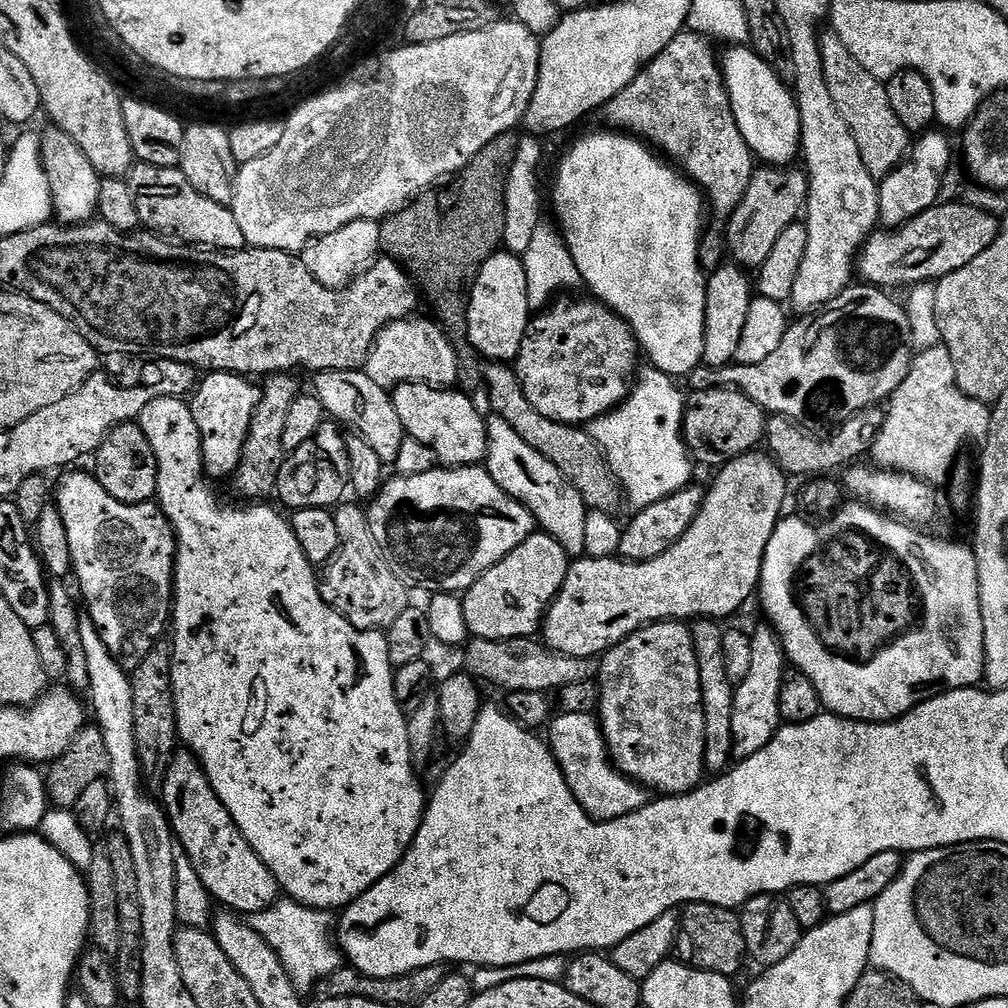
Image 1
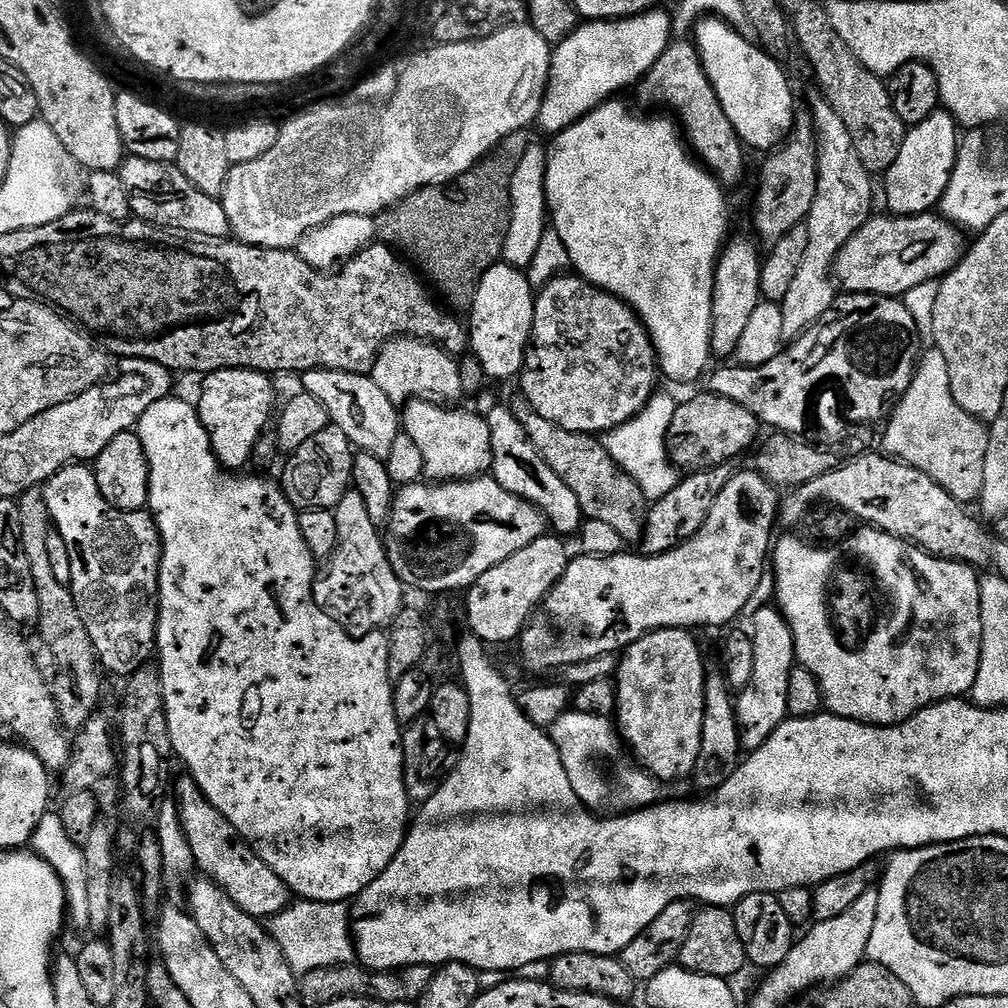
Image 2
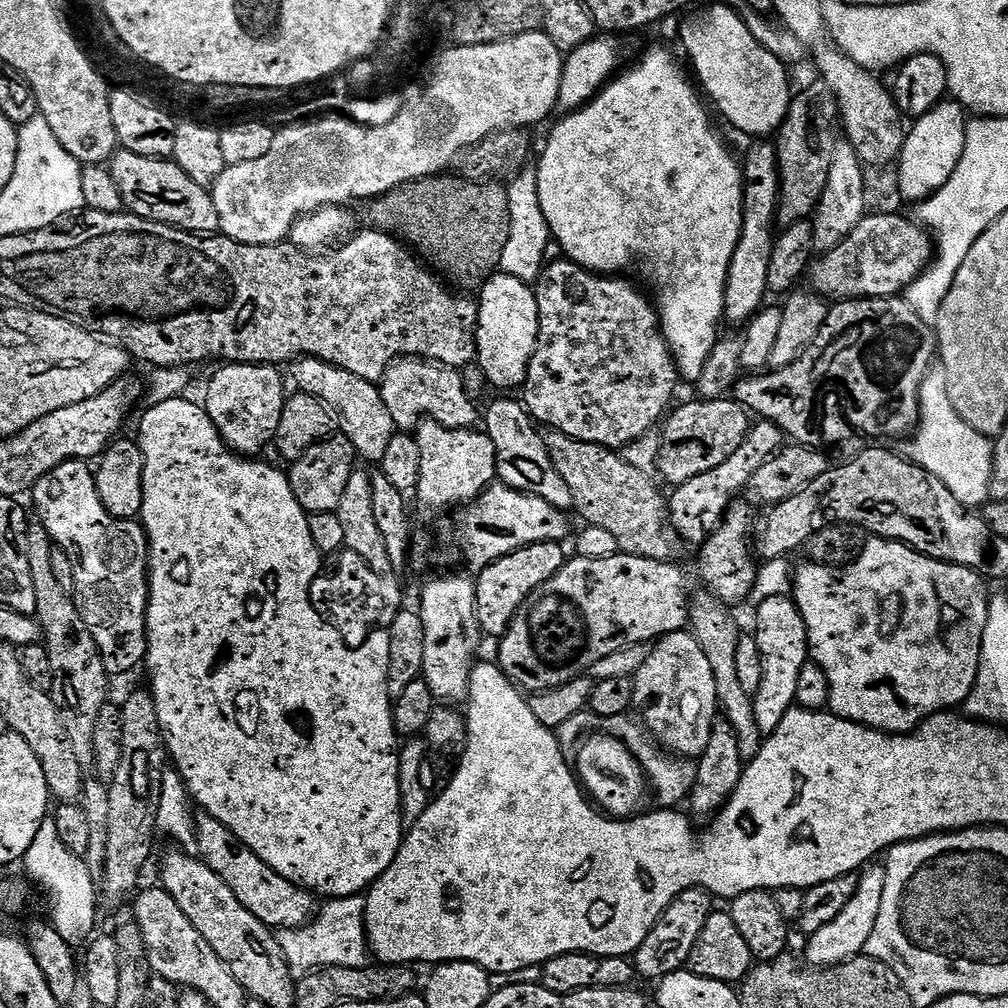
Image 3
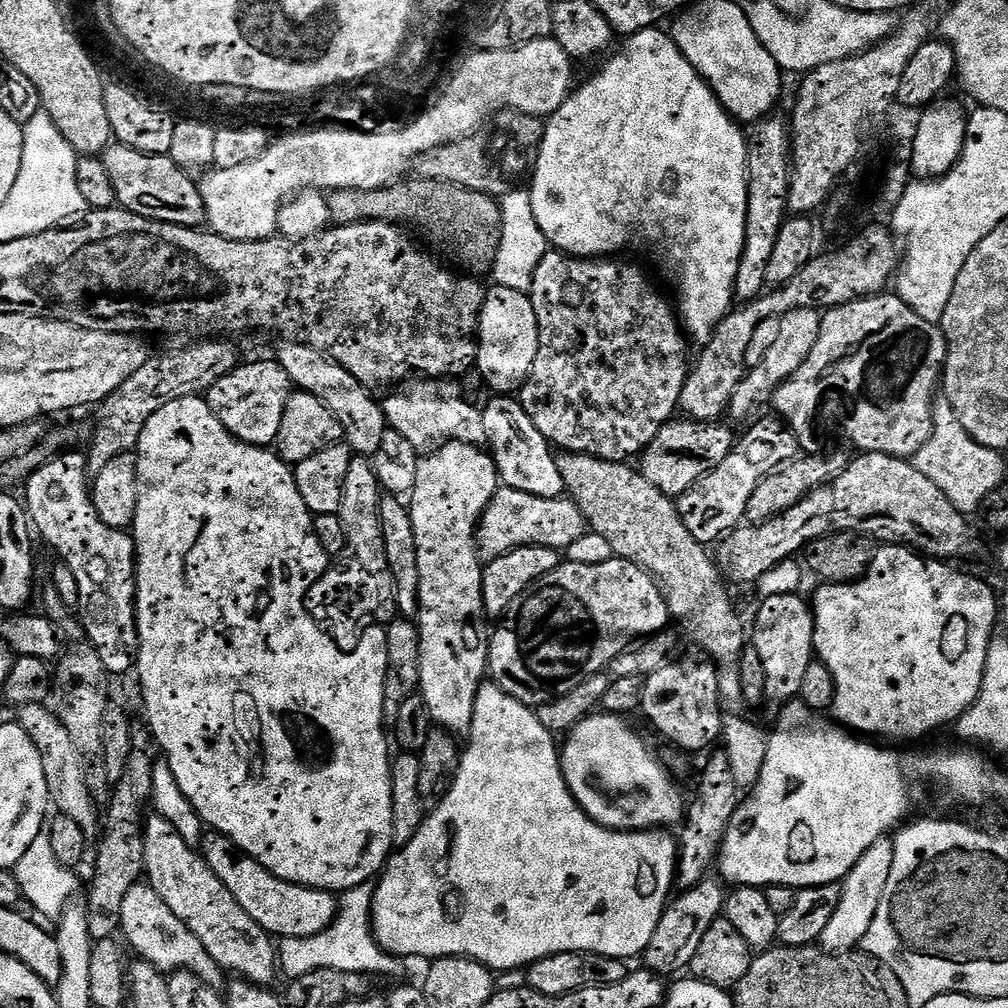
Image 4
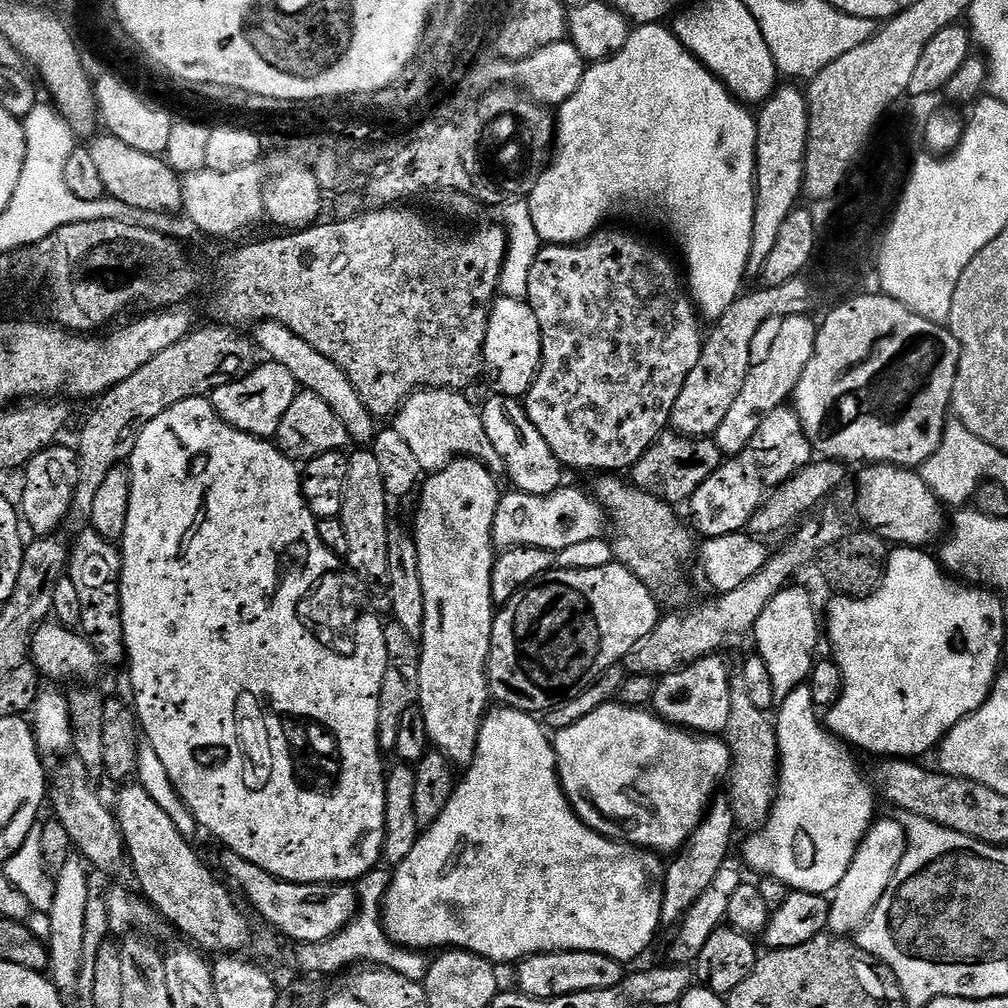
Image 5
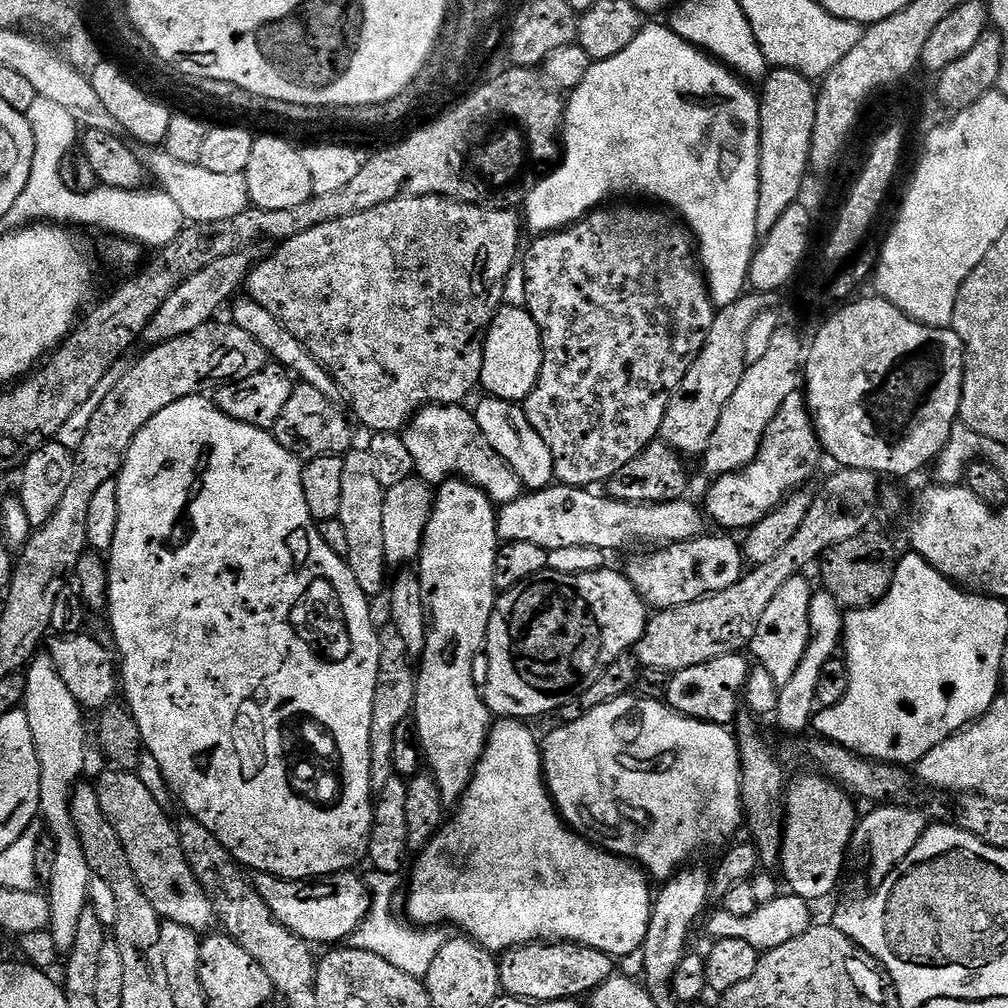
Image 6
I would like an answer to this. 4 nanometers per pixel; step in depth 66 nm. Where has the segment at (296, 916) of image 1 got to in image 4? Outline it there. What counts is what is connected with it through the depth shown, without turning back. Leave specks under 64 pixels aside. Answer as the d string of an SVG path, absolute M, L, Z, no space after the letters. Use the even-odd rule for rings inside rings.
M371 883L359 884L356 888L349 888L339 897L336 917L326 930L314 934L310 938L283 938L278 944L278 968L281 973L288 975L289 981L302 978L302 974L310 974L314 970L342 970L343 972L361 972L373 978L379 976L396 976L403 970L405 961L398 956L392 956L377 941L372 933L372 894L374 888Z

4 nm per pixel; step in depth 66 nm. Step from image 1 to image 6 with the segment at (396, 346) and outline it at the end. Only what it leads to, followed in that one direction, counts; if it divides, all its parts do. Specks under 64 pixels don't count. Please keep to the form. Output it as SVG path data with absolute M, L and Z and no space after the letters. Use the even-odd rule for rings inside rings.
M429 404L409 420L408 427L404 429L402 435L406 442L406 450L410 450L410 458L414 458L415 475L425 480L430 486L439 486L445 480L459 477L461 480L467 480L468 483L479 486L497 506L514 502L522 494L518 474L514 474L514 470L510 470L510 466L496 453L494 446L486 442L475 415L469 409L467 412L466 409L467 407L459 404Z

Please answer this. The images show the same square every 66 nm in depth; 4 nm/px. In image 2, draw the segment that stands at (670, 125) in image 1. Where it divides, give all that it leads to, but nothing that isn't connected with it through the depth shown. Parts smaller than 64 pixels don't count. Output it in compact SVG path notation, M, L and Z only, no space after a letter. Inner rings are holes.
M680 38L669 43L662 58L658 58L658 62L640 81L638 91L642 99L652 104L669 104L676 111L675 119L689 149L721 184L731 186L743 178L745 145L730 118L726 118L726 110L722 110L722 102L718 102L718 94L691 39Z

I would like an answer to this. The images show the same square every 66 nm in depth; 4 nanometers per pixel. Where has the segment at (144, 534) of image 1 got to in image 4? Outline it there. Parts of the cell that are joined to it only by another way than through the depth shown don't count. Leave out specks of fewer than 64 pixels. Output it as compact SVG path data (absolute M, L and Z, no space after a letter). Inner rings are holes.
M61 451L59 454L49 458L44 465L38 470L34 470L32 475L28 477L23 485L22 495L23 503L26 505L28 518L33 529L40 531L40 536L57 552L59 559L66 565L70 566L70 571L74 574L74 578L78 578L78 594L80 595L80 603L78 605L78 619L84 625L84 635L88 643L95 646L98 650L98 658L102 658L102 666L105 672L113 677L120 676L123 672L131 673L136 667L136 653L140 651L140 643L136 637L136 544L127 531L119 528L111 528L106 526L106 522L102 522L102 518L98 518L98 510L94 510L92 505L92 494L90 491L89 481L84 481L86 477L86 456L83 451L68 452Z

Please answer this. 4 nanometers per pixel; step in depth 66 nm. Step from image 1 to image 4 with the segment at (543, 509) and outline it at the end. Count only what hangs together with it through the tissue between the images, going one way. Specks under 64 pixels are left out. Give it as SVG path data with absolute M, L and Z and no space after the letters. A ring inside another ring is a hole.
M496 394L482 410L486 426L486 444L496 462L496 470L507 487L534 494L538 498L564 496L562 474L558 474L556 456L548 439L530 422L519 399L508 394Z

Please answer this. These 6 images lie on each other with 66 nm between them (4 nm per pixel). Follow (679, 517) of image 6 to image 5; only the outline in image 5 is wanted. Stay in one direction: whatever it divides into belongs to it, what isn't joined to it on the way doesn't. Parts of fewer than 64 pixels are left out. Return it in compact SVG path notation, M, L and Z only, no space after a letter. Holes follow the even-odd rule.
M561 486L545 496L531 496L519 490L508 490L498 502L492 526L492 543L497 549L541 548L550 553L566 550L577 542L601 539L606 532L606 513L588 493Z

